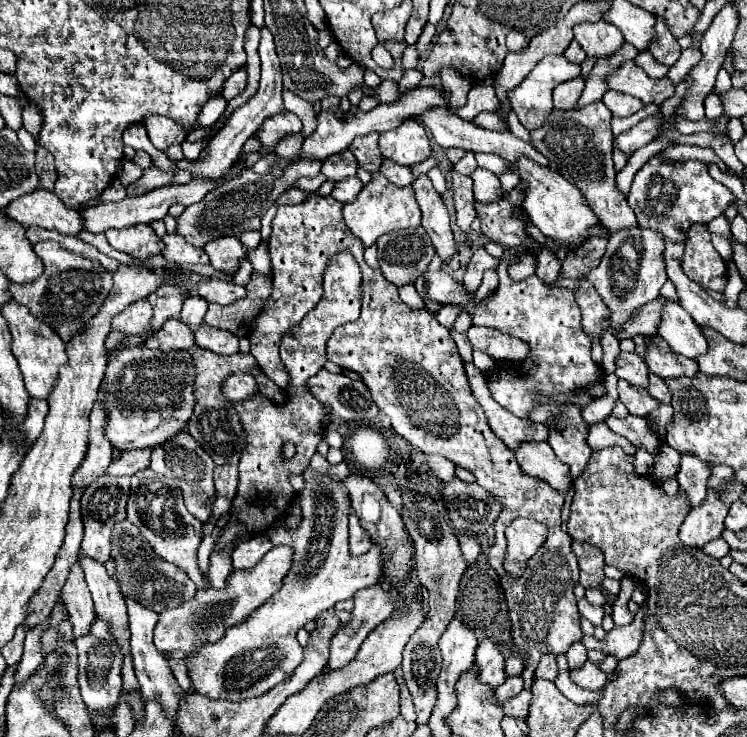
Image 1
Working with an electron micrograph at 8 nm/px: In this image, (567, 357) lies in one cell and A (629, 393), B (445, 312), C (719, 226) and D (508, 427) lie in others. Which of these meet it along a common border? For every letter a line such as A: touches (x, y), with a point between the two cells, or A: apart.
A: apart
B: touches (455, 304)
C: apart
D: touches (499, 403)

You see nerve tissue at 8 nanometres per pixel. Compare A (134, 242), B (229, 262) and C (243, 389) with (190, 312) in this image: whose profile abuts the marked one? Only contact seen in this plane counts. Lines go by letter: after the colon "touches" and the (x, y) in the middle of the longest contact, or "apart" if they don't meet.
A: apart
B: apart
C: apart

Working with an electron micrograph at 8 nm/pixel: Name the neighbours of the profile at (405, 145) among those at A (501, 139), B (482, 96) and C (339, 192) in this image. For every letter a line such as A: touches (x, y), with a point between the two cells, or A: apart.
A: touches (423, 125)
B: apart
C: apart

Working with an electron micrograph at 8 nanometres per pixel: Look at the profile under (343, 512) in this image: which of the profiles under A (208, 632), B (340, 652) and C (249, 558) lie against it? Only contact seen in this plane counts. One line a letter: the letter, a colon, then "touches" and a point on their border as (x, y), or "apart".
A: touches (218, 639)
B: touches (363, 588)
C: touches (269, 538)

